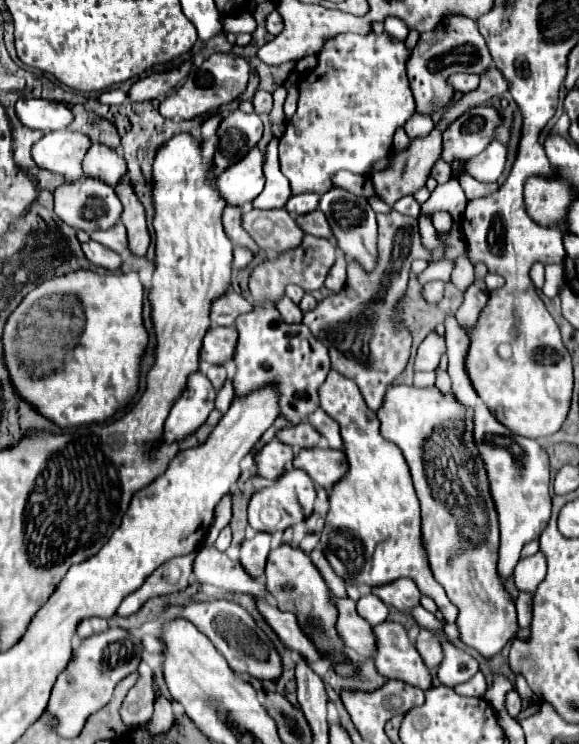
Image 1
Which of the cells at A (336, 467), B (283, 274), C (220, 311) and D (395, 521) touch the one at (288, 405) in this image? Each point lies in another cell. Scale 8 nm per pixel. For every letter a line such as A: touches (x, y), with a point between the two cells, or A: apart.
A: apart
B: touches (265, 303)
C: touches (242, 314)
D: touches (319, 387)

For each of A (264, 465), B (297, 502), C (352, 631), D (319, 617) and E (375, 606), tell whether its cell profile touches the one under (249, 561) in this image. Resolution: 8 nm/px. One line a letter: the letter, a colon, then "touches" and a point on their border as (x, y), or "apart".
A: apart
B: touches (265, 532)
C: apart
D: touches (267, 557)
E: apart

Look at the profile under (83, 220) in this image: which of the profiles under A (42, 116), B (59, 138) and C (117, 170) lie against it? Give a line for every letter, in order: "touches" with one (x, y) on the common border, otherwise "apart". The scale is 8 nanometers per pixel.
A: apart
B: touches (75, 181)
C: touches (101, 180)

